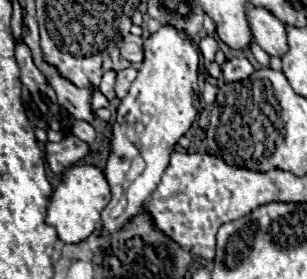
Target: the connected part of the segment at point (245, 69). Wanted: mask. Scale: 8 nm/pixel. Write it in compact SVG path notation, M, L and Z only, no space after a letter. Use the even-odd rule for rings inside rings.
M241 56L241 58L231 58L231 60L227 60L227 62L221 66L221 70L223 70L225 82L237 82L237 80L249 78L255 68L253 68L253 64L251 64L245 56Z

